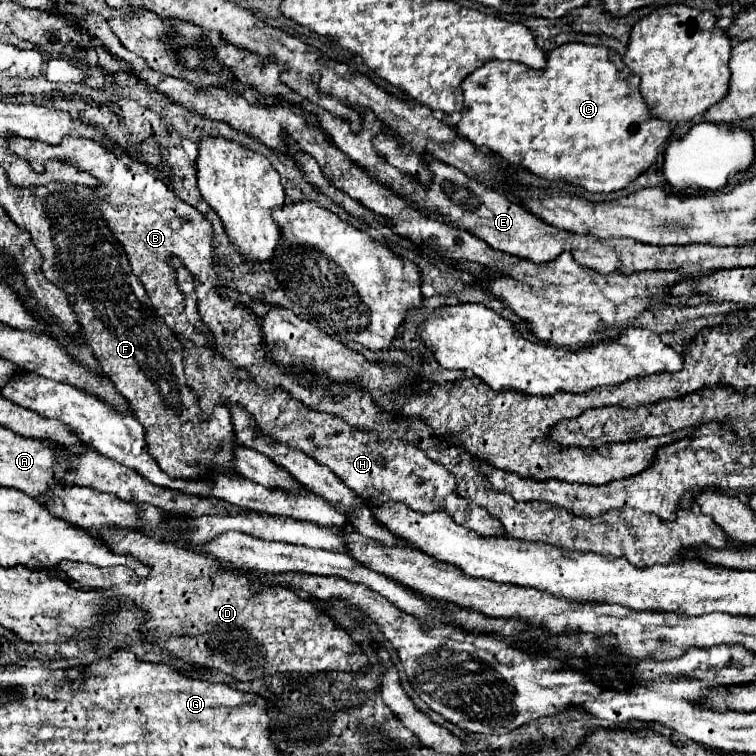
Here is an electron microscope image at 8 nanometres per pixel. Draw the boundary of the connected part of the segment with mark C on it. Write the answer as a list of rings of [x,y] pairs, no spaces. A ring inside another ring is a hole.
[[[562,44],[548,52],[544,70],[492,60],[462,80],[464,108],[456,130],[460,136],[474,140],[476,146],[488,146],[510,164],[528,168],[540,178],[562,180],[588,192],[608,194],[626,188],[640,176],[656,160],[660,146],[670,136],[668,122],[650,116],[638,84],[640,78],[626,68],[620,54],[606,46]]]

